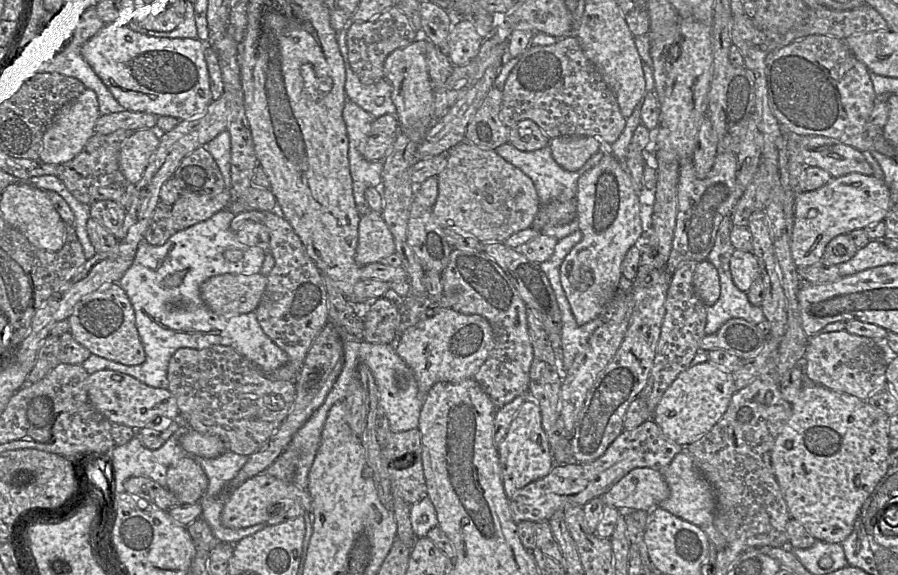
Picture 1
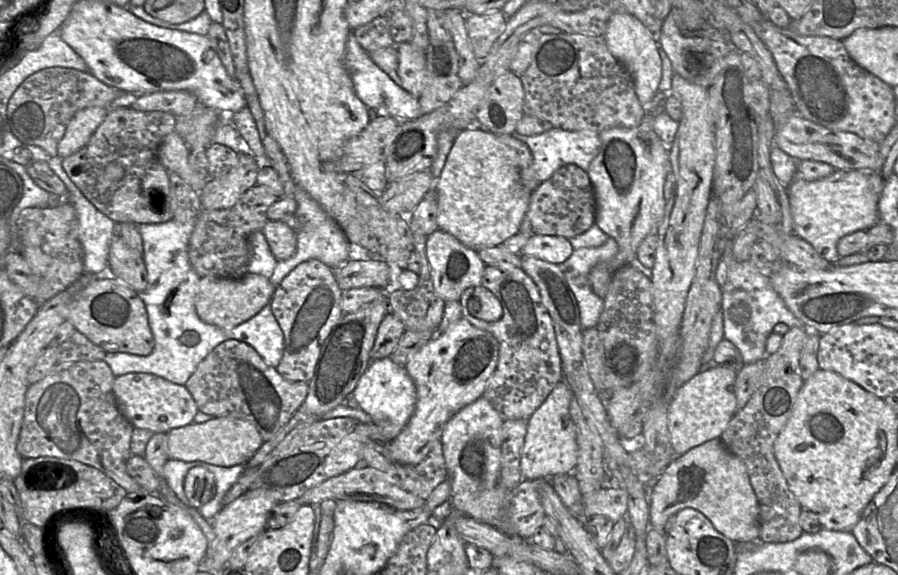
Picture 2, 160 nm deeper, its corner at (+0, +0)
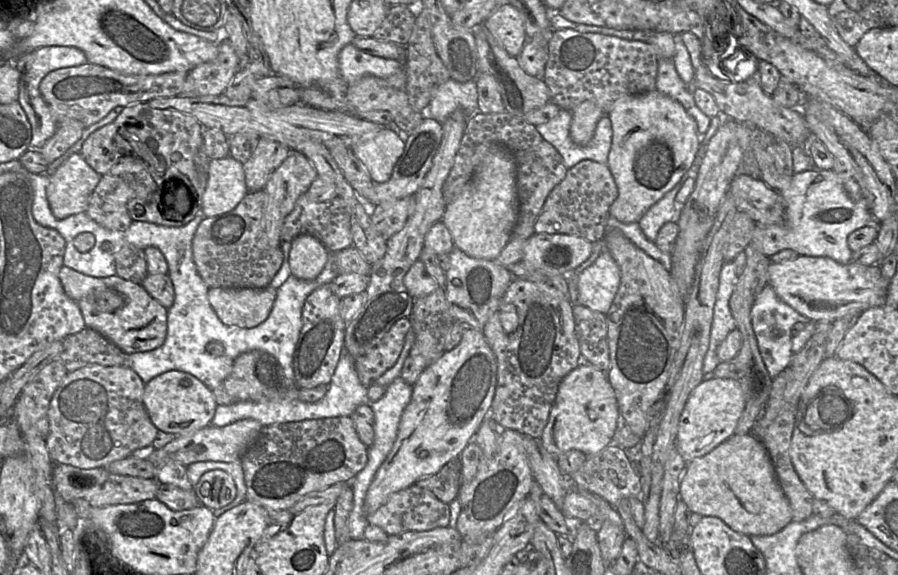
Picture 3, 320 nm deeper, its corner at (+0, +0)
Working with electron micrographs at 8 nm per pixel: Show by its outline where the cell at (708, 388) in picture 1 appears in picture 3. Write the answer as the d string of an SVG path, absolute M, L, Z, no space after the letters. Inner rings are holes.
M712 378L699 384L689 396L679 421L676 449L686 463L707 455L733 436L745 405L743 388L736 380Z

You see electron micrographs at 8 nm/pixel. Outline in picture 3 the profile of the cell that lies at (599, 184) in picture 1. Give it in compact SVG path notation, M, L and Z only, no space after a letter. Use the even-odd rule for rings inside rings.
M656 89L639 95L624 96L606 112L612 124L613 136L607 167L615 181L618 194L608 216L621 223L638 222L666 193L671 191L695 163L701 146L696 120L675 99Z

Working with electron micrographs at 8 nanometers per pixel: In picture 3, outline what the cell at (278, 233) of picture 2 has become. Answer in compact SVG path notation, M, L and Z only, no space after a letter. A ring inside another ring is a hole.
M302 234L290 242L288 263L291 274L301 280L316 279L326 266L330 251L318 239Z

